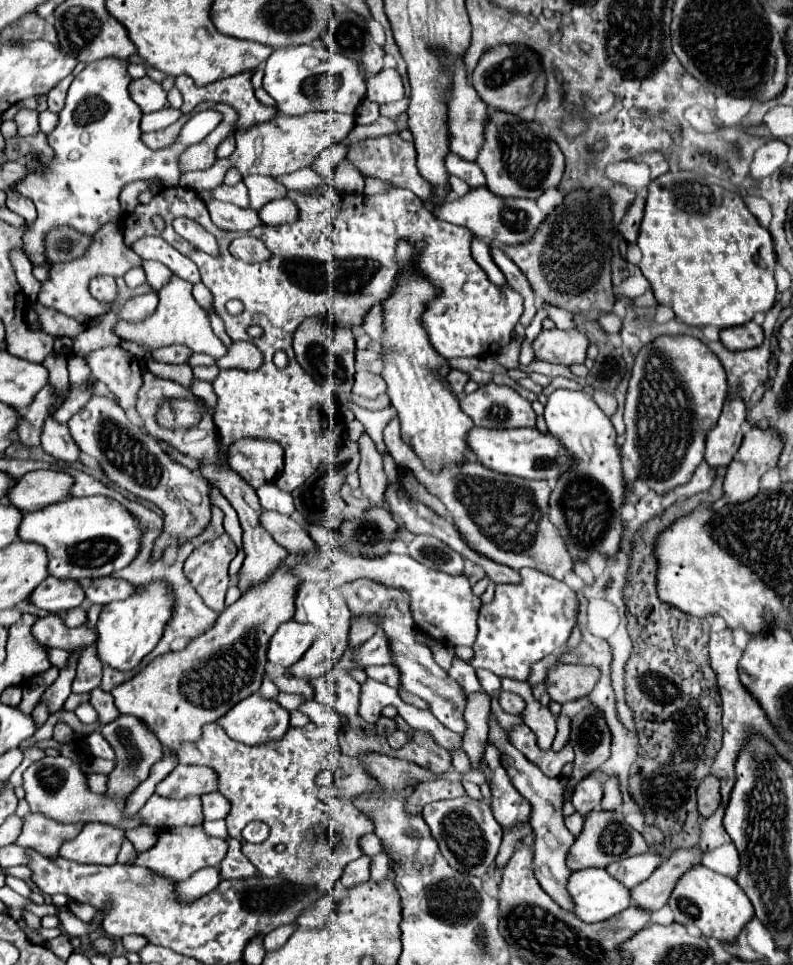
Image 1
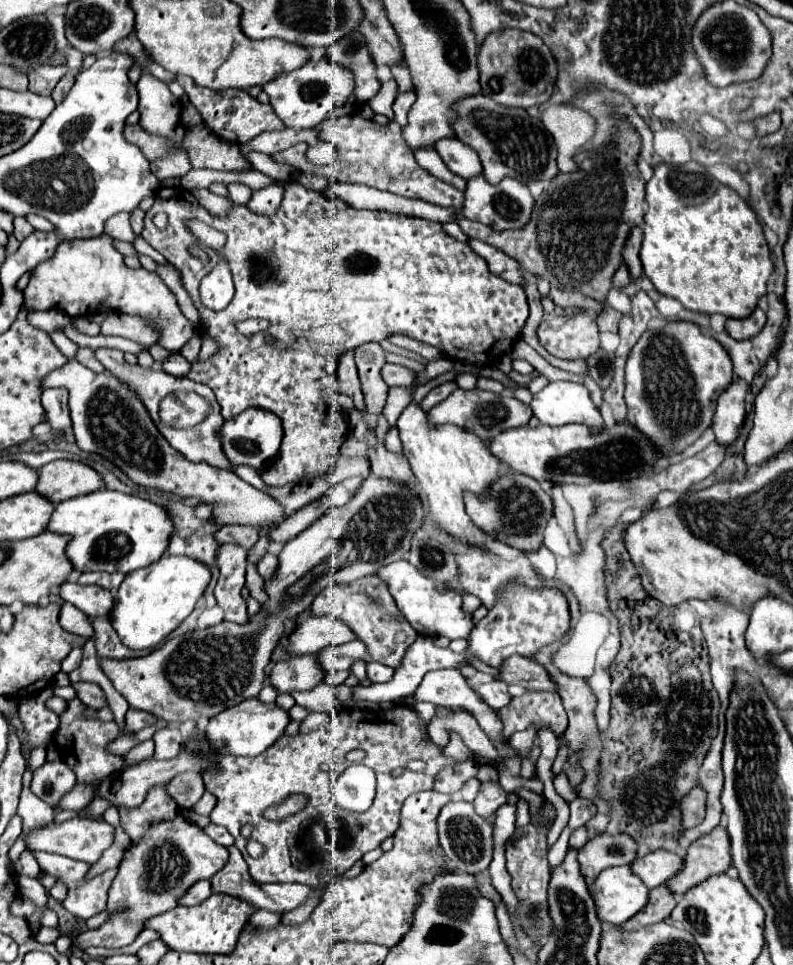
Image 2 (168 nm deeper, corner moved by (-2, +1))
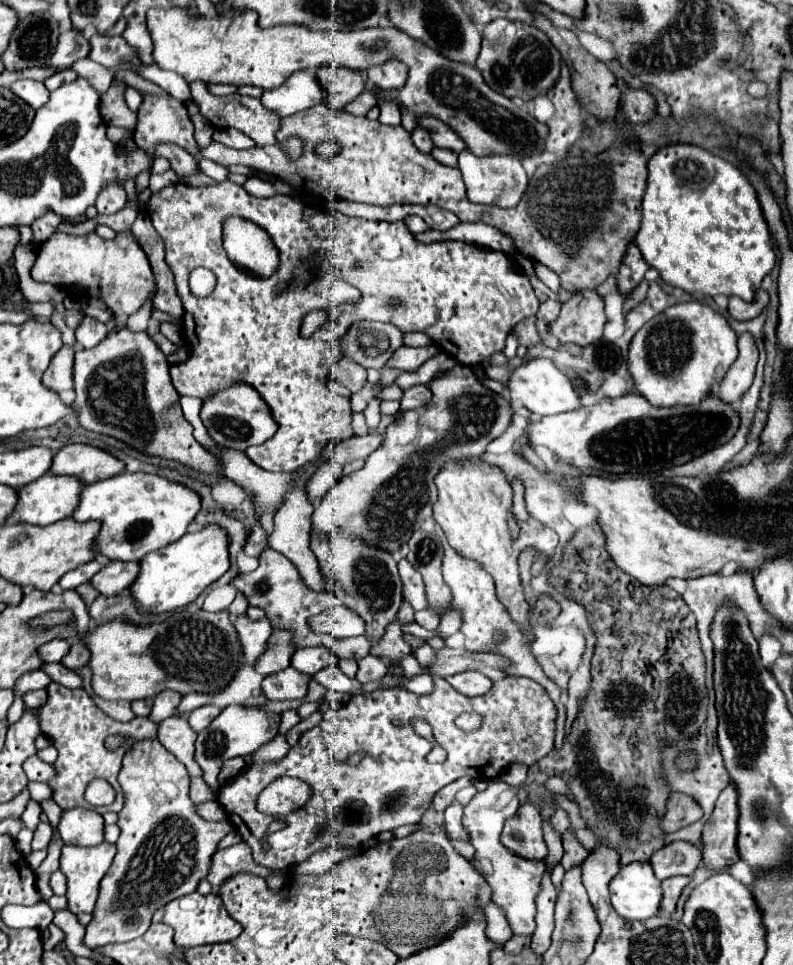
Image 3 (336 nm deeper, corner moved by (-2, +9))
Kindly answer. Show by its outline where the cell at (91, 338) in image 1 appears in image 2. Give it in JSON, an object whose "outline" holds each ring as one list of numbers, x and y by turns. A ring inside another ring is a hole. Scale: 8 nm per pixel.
{"outline":[[81,348,81,350,77,352,75,360,81,362,83,366,91,368,93,372,103,372,103,370,105,370,105,366,95,358,95,350,93,350,93,348]]}

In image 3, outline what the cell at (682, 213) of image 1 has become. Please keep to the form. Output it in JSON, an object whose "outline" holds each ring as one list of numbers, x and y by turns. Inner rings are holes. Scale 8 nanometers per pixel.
{"outline":[[681,142,659,148,647,166,649,180,641,204,643,218,635,236,635,244,639,246,645,262,651,268,657,268,667,284,683,288,689,294,725,294,751,302,761,280,775,266,775,250,771,246,771,232,761,214,755,188,747,176,717,154,701,146]]}

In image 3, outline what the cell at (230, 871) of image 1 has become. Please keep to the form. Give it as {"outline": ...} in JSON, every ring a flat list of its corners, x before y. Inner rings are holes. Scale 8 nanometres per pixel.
{"outline":[[239,842,231,848,217,850,213,854,209,874,205,878,211,882,213,890,217,890,223,880,227,880,229,876,233,876,237,872,251,872,251,874,263,876,263,878,269,876,269,868,255,864,253,856,251,856,251,848,245,842]]}

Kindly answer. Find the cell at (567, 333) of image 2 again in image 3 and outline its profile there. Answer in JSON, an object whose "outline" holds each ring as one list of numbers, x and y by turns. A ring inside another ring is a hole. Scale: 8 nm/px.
{"outline":[[581,290,561,306,559,318,549,328,559,342,589,346,603,336,605,320,603,296,595,290]]}

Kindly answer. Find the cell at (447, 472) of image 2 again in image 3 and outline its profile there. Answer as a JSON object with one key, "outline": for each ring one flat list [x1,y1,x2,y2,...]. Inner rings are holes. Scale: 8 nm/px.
{"outline":[[479,458,463,460,461,464,449,464,443,468,435,484,439,488,439,500,433,506,433,518,443,528,449,546,463,558,475,560,487,570,495,580,495,592,499,602,509,612,511,620,521,628,521,632,533,642,535,632,529,624,531,606,523,596,523,586,519,582,517,558,519,554,535,544,547,544,547,552,553,552,557,546,557,536,551,528,545,526,545,532,519,532,519,522,511,510,513,490,505,480,505,474,489,464,483,464]]}

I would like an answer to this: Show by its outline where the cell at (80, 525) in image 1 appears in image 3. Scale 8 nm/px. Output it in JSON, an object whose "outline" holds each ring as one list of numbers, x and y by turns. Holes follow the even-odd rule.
{"outline":[[121,472,107,480,87,484,81,492,75,520,99,520,101,532,95,540,97,554,109,560,139,562,149,552,165,548,181,538,201,510,201,498,189,486,171,482,159,474]]}

